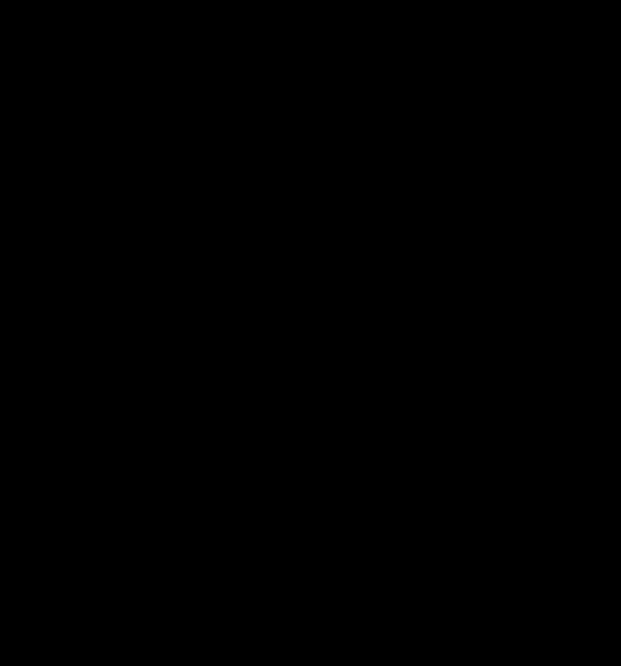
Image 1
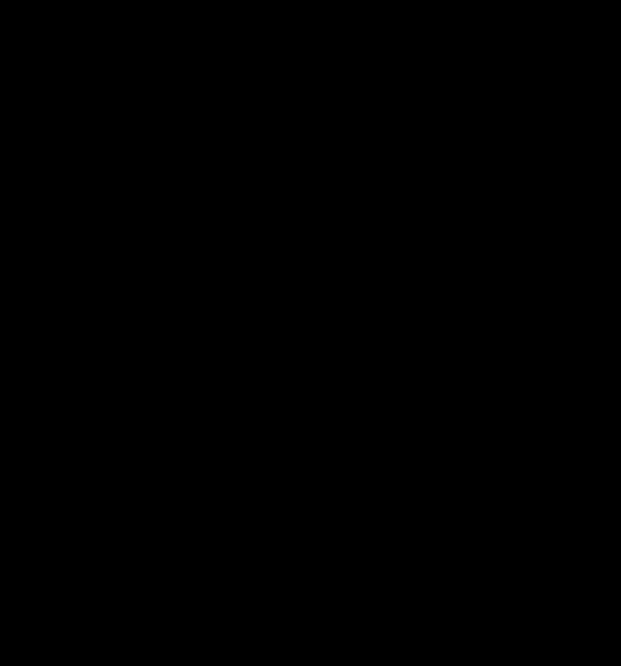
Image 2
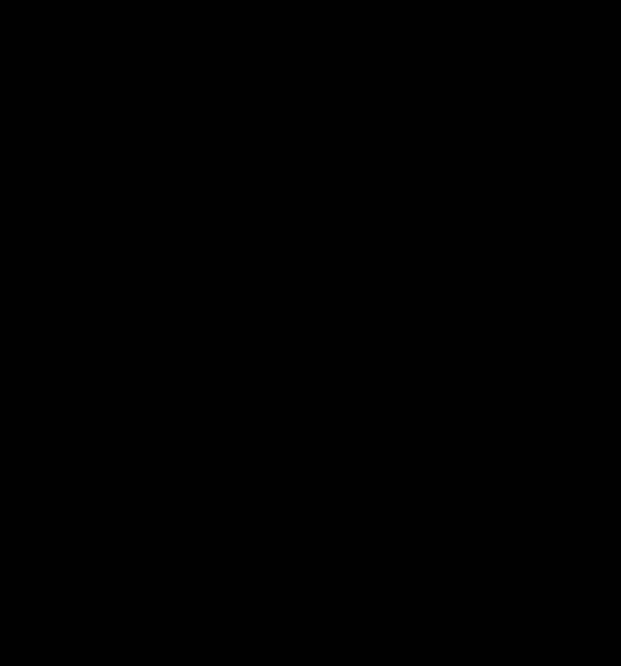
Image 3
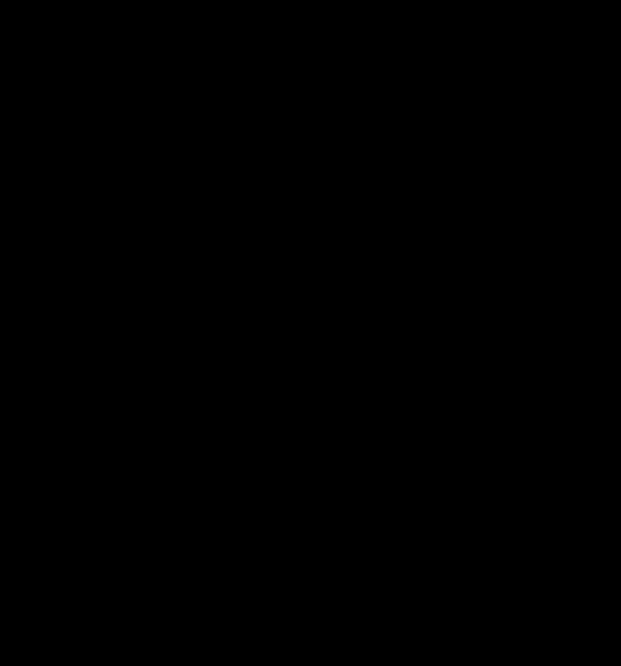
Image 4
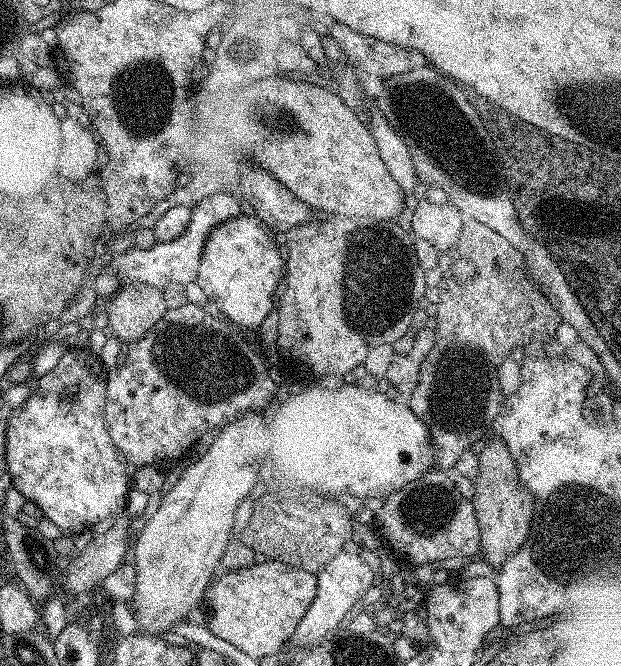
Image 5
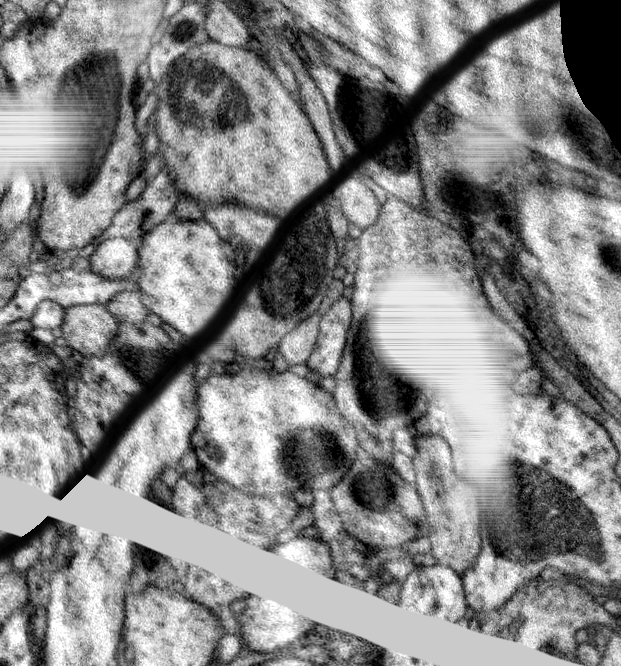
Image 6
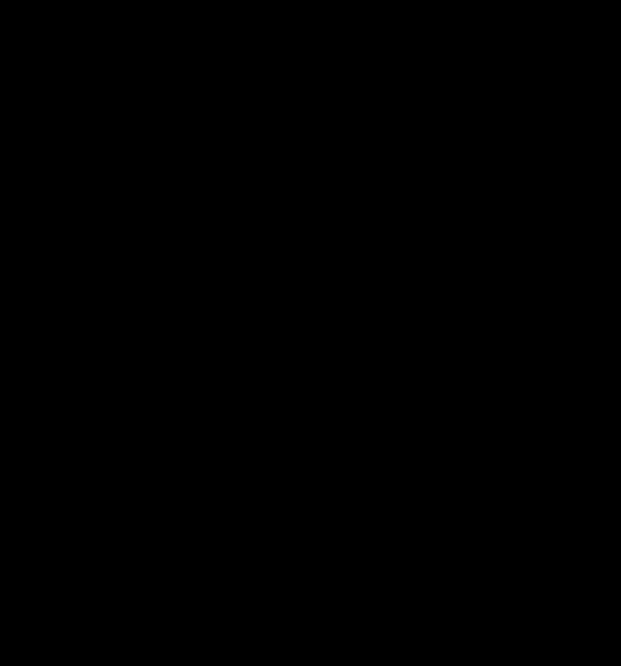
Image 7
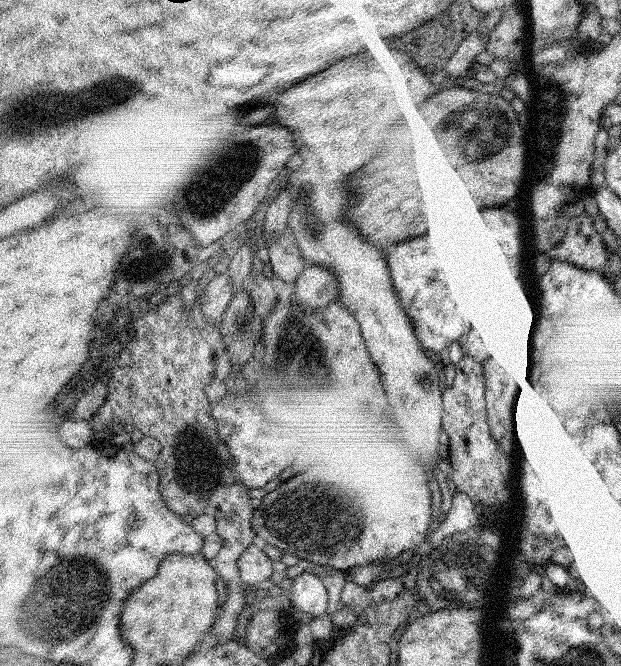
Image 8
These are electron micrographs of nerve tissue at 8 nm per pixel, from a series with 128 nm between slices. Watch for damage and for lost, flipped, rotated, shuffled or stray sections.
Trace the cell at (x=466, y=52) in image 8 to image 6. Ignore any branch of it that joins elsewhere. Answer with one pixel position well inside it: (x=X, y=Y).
(x=223, y=24)

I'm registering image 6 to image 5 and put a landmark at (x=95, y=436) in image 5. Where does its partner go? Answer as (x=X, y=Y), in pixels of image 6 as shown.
(x=59, y=428)

